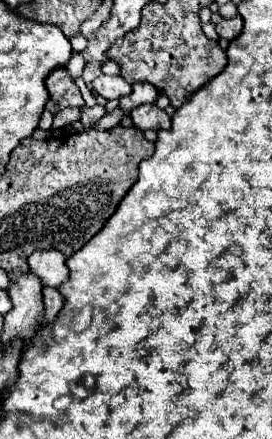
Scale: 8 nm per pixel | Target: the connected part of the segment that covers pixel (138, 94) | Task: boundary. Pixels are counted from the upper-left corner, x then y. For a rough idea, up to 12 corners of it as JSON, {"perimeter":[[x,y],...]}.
{"perimeter":[[138,82],[120,98],[120,108],[134,110],[158,98],[156,86]]}

